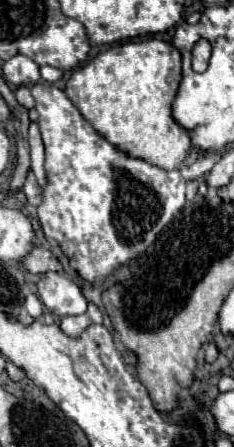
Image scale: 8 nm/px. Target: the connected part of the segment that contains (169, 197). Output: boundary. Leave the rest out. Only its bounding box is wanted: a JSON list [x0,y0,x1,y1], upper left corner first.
[32,83,186,285]

